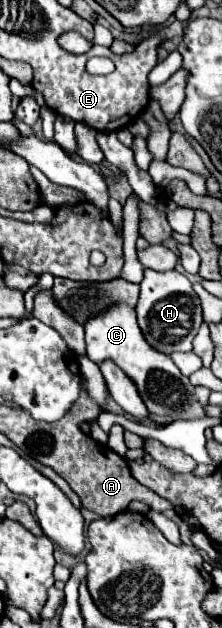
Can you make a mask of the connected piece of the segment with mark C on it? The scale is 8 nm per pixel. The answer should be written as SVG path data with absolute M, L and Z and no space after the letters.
M114 303L108 309L100 311L92 319L84 323L86 329L86 353L88 357L98 363L110 357L126 375L136 383L146 407L154 415L172 415L176 419L200 419L204 417L202 405L194 397L194 387L180 373L180 369L174 365L174 361L158 353L156 349L150 349L146 339L142 337L142 331L136 323L134 307L124 303Z

